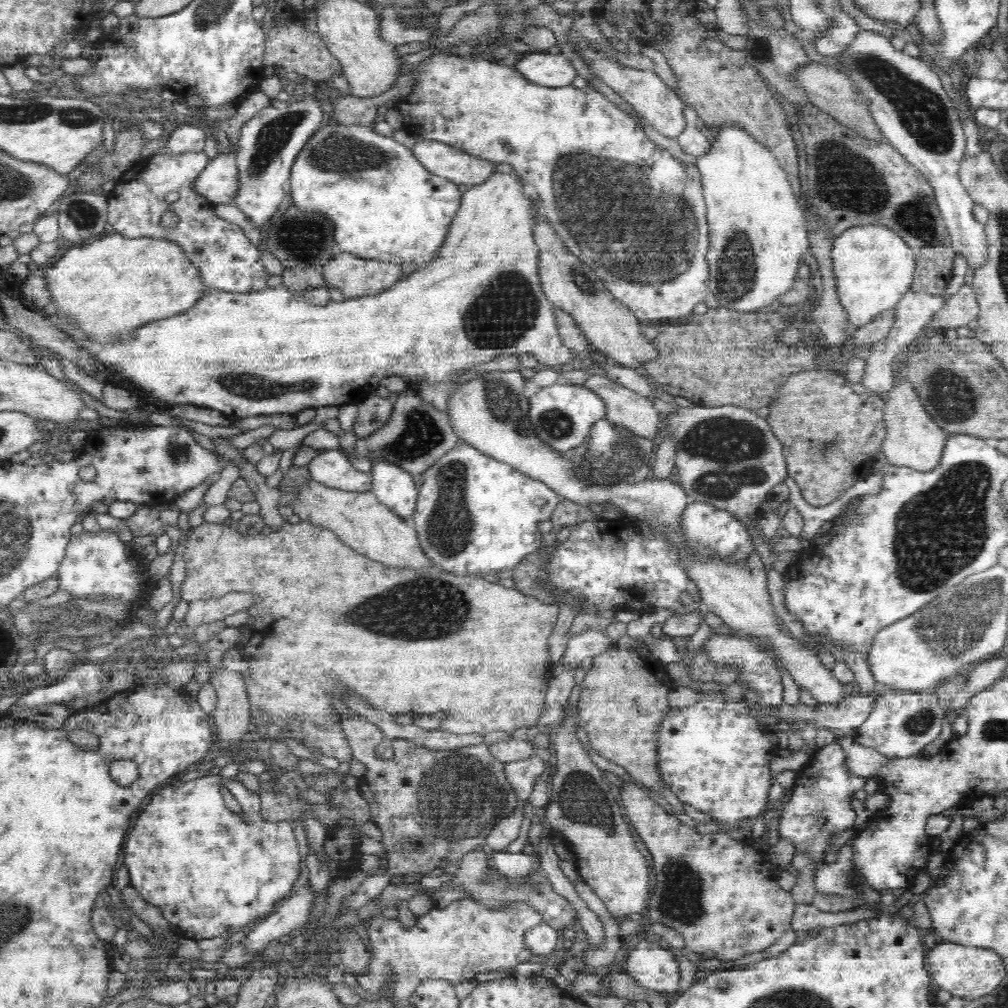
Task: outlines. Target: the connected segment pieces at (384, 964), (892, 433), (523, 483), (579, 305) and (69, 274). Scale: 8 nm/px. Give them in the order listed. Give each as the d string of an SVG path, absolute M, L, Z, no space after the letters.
M470 898L455 900L444 908L433 907L424 916L416 916L416 924L411 928L406 928L408 924L400 923L396 916L372 916L370 920L364 920L368 935L368 968L355 975L366 992L376 992L376 988L380 988L380 984L384 984L384 980L388 980L388 976L395 972L395 999L400 1004L408 1003L423 980L442 979L456 984L466 978L474 978L480 972L514 968L520 962L528 961L534 954L528 949L524 935L530 928L542 922L542 915L523 901L505 905L504 908L488 908L486 904Z
M908 379L894 381L893 387L886 391L886 394L888 398L883 400L886 436L882 444L888 464L912 468L917 472L930 472L935 469L943 457L947 434L938 424L932 422L920 402L920 395L916 394L916 389Z
M464 441L462 444L456 445L452 450L449 450L429 469L430 470L424 472L424 474L417 476L418 479L420 478L420 480L422 480L422 486L419 488L419 495L416 501L417 507L415 512L412 513L410 522L416 529L420 546L424 549L424 554L428 556L428 560L432 561L436 567L440 567L441 570L460 576L484 577L484 574L494 574L494 572L498 572L502 570L502 568L514 568L515 564L518 564L522 558L526 557L526 554L536 551L541 546L542 534L537 533L540 532L538 524L550 520L552 510L556 508L556 505L562 499L560 495L556 494L556 491L552 491L552 488L541 483L540 480L532 480L530 476L524 475L513 466L510 466L510 464L493 459L490 455L483 455L478 449L474 449L472 445L468 445L468 443Z
M539 207L536 210L534 238L540 252L539 279L547 299L553 306L567 311L585 338L592 342L590 345L602 350L608 360L614 358L613 362L620 362L630 369L636 369L640 362L646 360L658 360L659 349L652 346L654 342L642 338L636 315L617 300L598 275L567 250L543 210Z
M112 231L93 241L72 244L65 253L58 262L45 267L45 285L50 292L51 303L63 316L71 317L94 342L128 341L128 336L134 336L142 324L186 312L206 294L198 267L188 261L175 242L147 237L134 239Z

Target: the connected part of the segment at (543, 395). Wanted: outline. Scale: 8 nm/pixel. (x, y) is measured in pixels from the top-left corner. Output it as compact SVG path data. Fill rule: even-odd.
M554 383L529 398L529 417L536 436L565 454L589 439L595 422L606 419L606 407L600 396L583 385Z

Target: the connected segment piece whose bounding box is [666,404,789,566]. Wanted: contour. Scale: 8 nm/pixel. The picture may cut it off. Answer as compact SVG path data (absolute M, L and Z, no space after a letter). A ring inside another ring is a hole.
M734 404L692 406L680 408L678 414L670 414L666 420L666 432L678 438L678 460L675 460L675 466L678 466L680 474L679 483L684 487L690 502L708 502L720 510L732 513L746 526L763 563L771 566L781 556L771 550L766 539L762 541L760 538L760 526L757 521L765 512L759 505L764 500L768 501L772 488L784 483L789 475L787 461L783 458L783 445L773 434L767 419L758 417L755 410Z

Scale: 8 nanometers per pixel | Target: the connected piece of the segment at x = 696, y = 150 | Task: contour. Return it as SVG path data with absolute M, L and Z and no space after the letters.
M687 104L684 106L684 119L686 119L686 128L680 136L677 136L677 141L685 153L685 159L693 160L706 154L710 150L711 143L698 129L700 123L696 110Z

